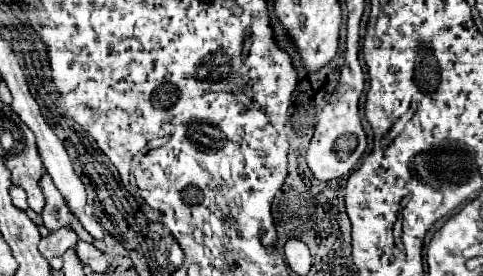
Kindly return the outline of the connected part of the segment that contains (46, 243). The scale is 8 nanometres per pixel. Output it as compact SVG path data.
M61 227L57 231L51 231L47 237L41 239L39 243L39 251L45 259L53 259L63 255L69 247L73 247L77 243L77 233L69 231L67 227Z

